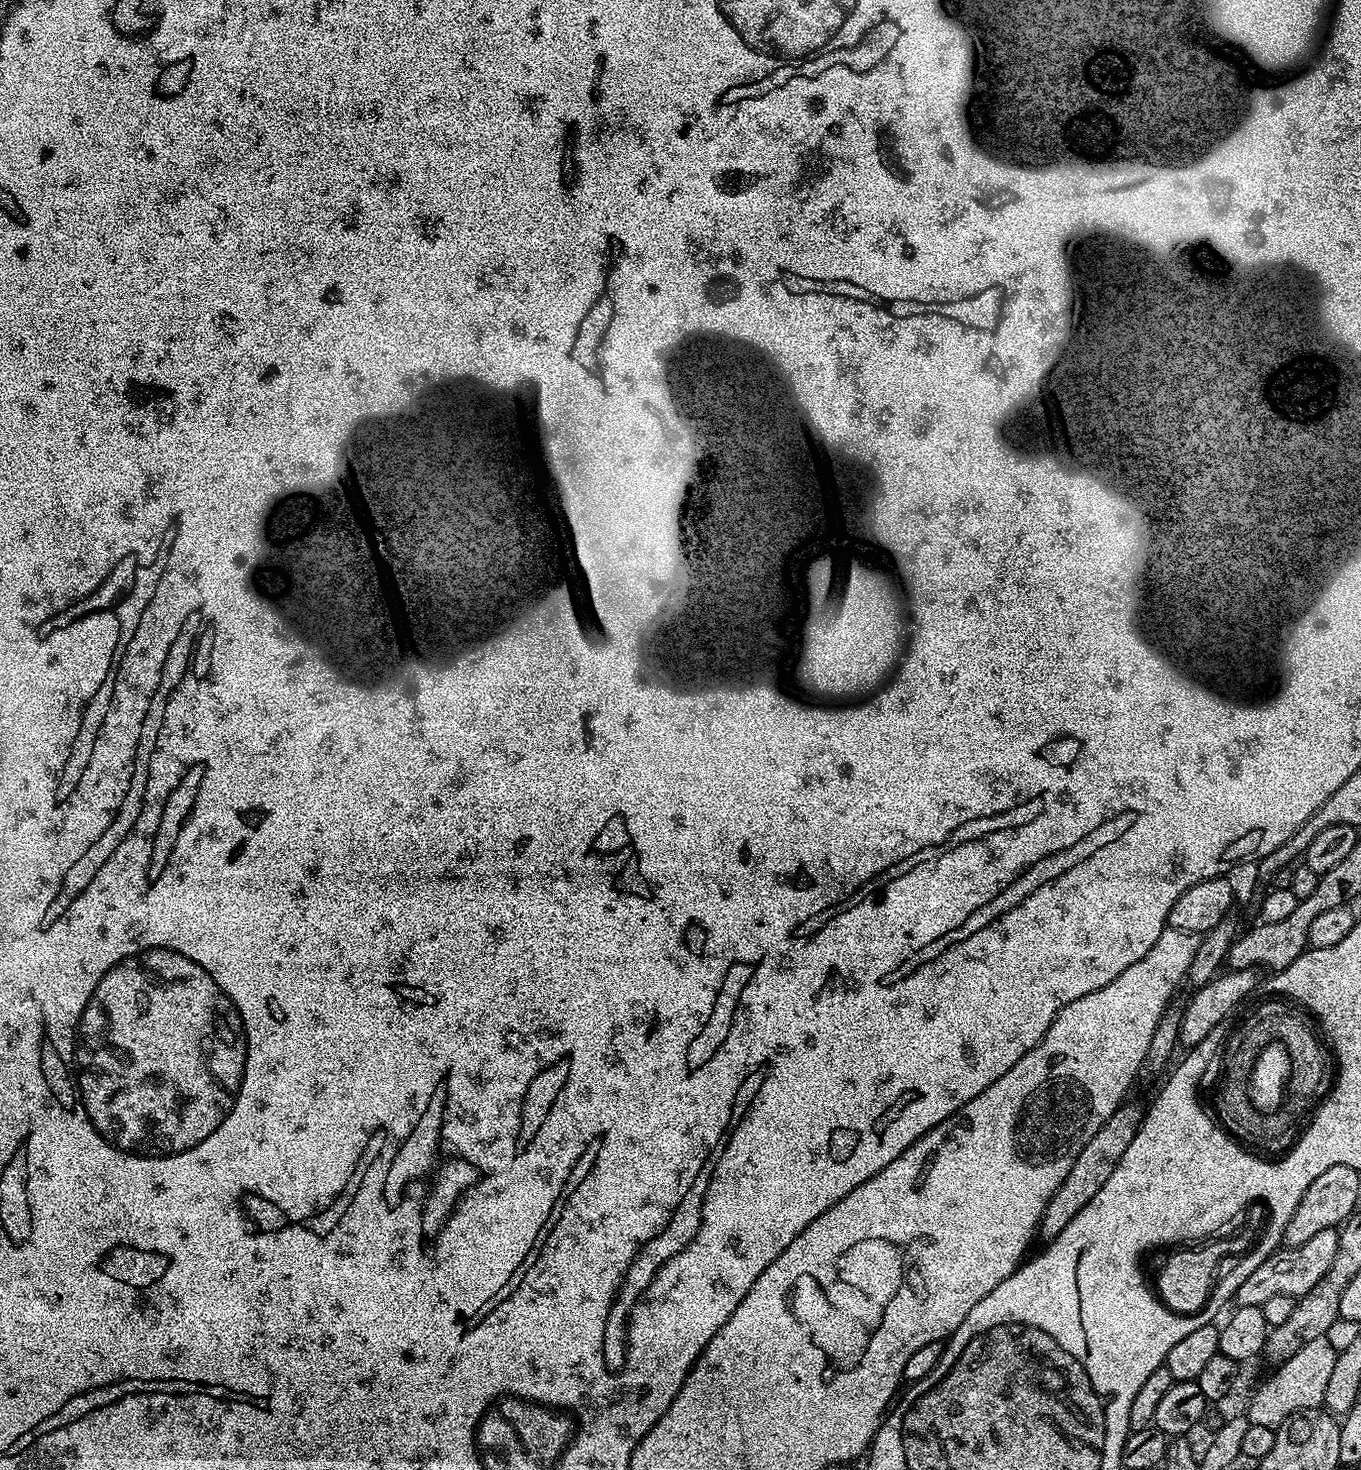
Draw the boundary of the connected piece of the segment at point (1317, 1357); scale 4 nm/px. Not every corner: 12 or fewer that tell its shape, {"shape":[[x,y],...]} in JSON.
{"shape":[[1327,1336],[1286,1358],[1248,1400],[1250,1424],[1279,1428],[1323,1405],[1337,1352]]}

